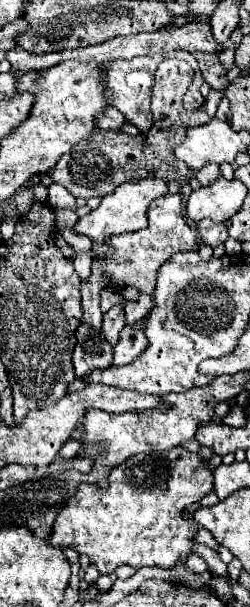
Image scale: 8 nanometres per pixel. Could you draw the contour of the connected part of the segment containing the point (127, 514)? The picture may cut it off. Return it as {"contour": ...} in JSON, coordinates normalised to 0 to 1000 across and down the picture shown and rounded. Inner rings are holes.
{"contour":[[[700,735],[676,745],[636,745],[636,748],[548,748],[444,774],[436,804],[420,811],[364,797],[324,797],[316,807],[228,847],[212,876],[188,886],[188,893],[220,903],[268,900],[316,913],[348,913],[404,946],[444,946],[484,929],[532,936],[572,936],[572,932],[692,936],[692,929],[724,916],[764,913],[772,883],[796,873],[780,870],[780,860],[732,853],[732,840],[772,827],[796,827],[836,811],[852,811],[844,771],[820,768],[820,761],[788,748],[740,741],[732,735]]]}

